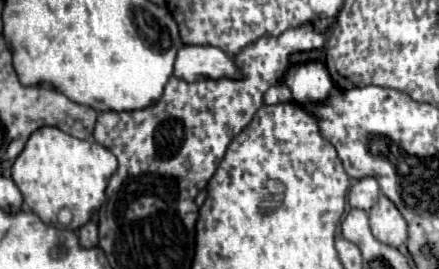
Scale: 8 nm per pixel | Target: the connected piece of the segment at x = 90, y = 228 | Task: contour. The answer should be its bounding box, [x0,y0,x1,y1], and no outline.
[79,222,97,248]

